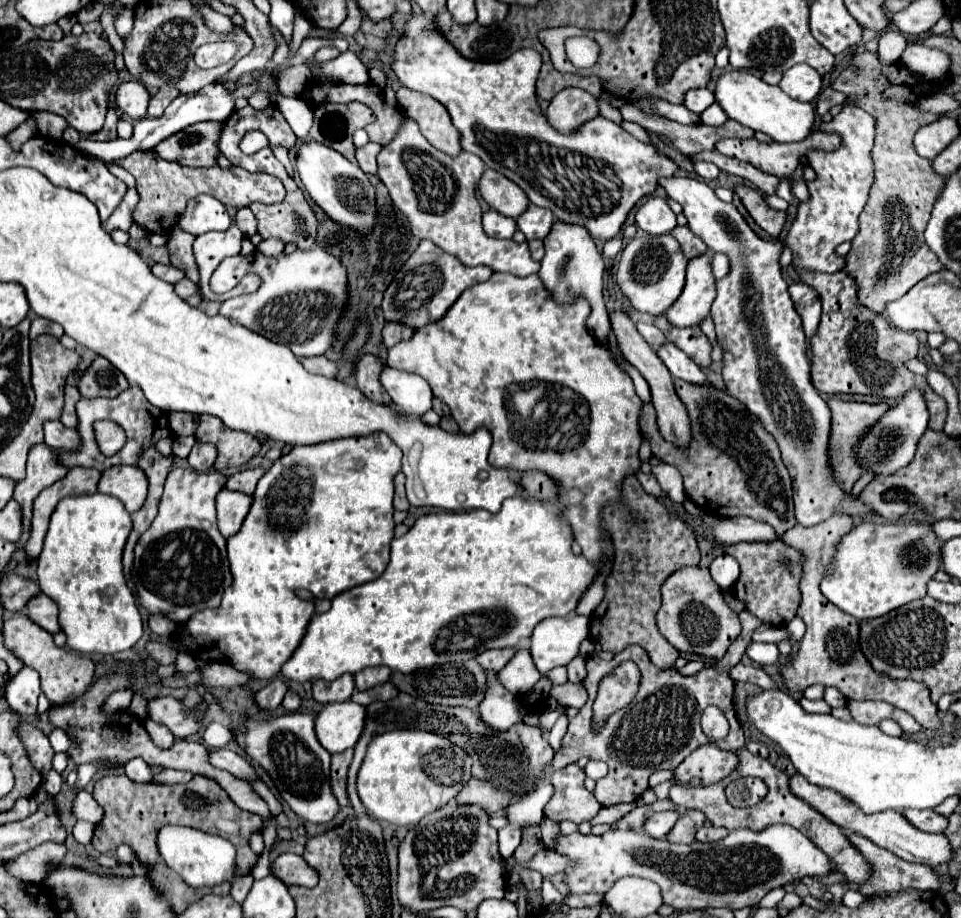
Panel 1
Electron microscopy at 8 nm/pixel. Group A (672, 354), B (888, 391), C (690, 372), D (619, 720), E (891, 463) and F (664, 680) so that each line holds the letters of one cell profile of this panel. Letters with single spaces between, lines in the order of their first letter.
A C
B
D F
E

